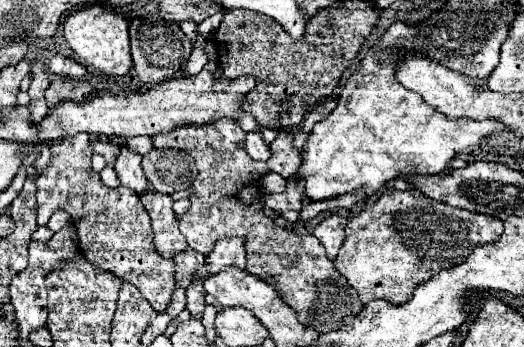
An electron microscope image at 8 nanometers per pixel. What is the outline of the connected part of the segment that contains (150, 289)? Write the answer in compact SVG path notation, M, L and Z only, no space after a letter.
M84 132L54 142L52 152L52 164L40 176L32 164L28 166L28 176L32 176L38 186L38 224L48 224L56 210L70 212L72 224L78 230L82 256L90 264L132 282L156 312L166 310L174 292L174 262L156 252L152 244L150 218L148 212L144 212L136 192L126 186L106 188L100 182L100 174L96 174L90 166L90 136Z

